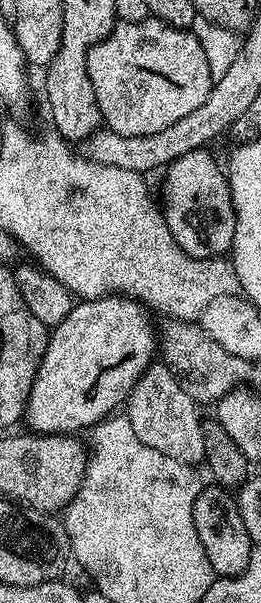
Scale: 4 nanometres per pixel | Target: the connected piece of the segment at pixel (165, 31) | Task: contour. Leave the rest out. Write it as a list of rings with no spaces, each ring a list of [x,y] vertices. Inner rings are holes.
[[[145,17],[142,21],[118,21],[114,29],[100,43],[96,43],[88,51],[88,79],[92,79],[92,91],[96,91],[96,103],[102,112],[102,120],[105,128],[116,131],[120,135],[152,135],[156,131],[164,131],[164,127],[172,127],[179,119],[184,119],[191,111],[196,111],[204,99],[208,99],[208,91],[212,84],[212,78],[208,71],[208,58],[204,56],[204,47],[194,37],[193,32],[185,29],[177,29],[168,23],[159,21],[157,17]]]

